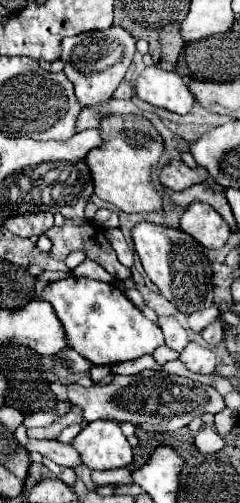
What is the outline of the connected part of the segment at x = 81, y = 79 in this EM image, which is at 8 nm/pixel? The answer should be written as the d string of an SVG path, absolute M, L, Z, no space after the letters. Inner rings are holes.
M121 27L109 29L105 33L101 31L89 31L75 37L67 37L61 43L63 53L61 61L65 63L63 73L69 77L69 81L75 85L75 97L81 107L99 105L103 101L109 101L113 91L123 81L127 67L131 65L133 53L135 53L135 39Z

